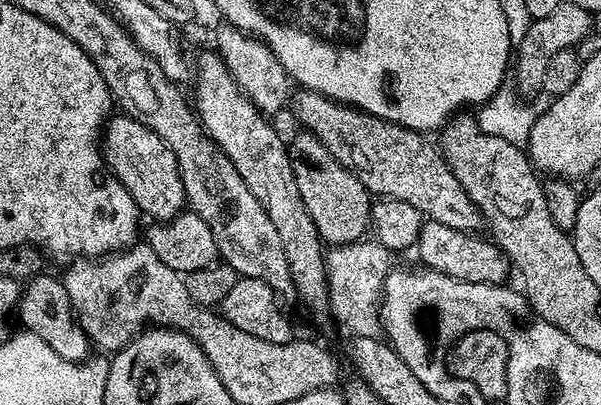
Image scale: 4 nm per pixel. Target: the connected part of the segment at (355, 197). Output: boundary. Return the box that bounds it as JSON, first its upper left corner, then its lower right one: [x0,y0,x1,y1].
[288,129,373,247]

